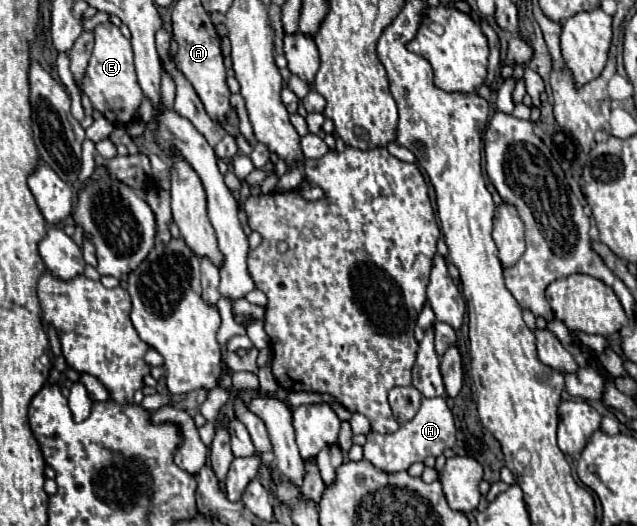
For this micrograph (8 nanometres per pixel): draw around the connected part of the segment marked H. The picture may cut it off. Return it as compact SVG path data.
M424 398L416 416L402 424L394 434L368 434L368 442L364 444L364 458L374 464L378 470L392 474L400 470L408 470L414 462L424 462L428 456L438 458L446 448L452 448L456 442L456 426L450 408L444 398Z

